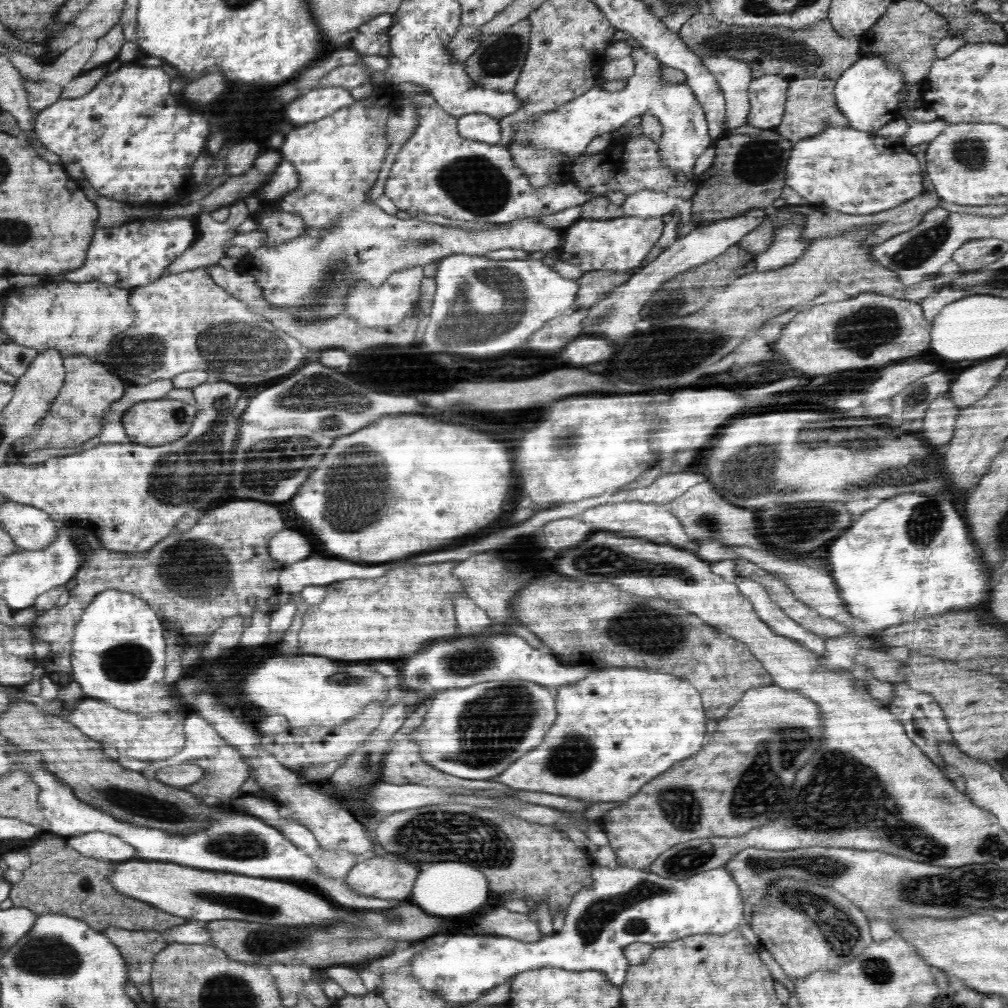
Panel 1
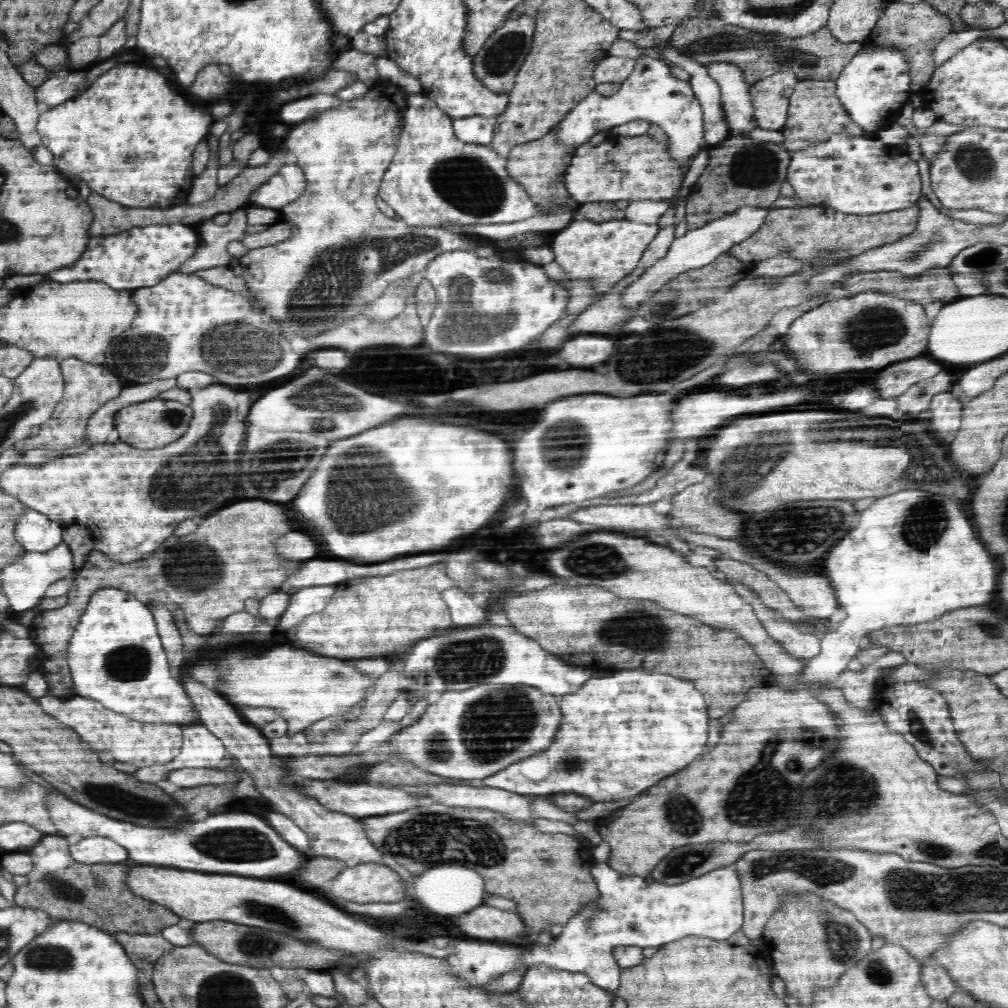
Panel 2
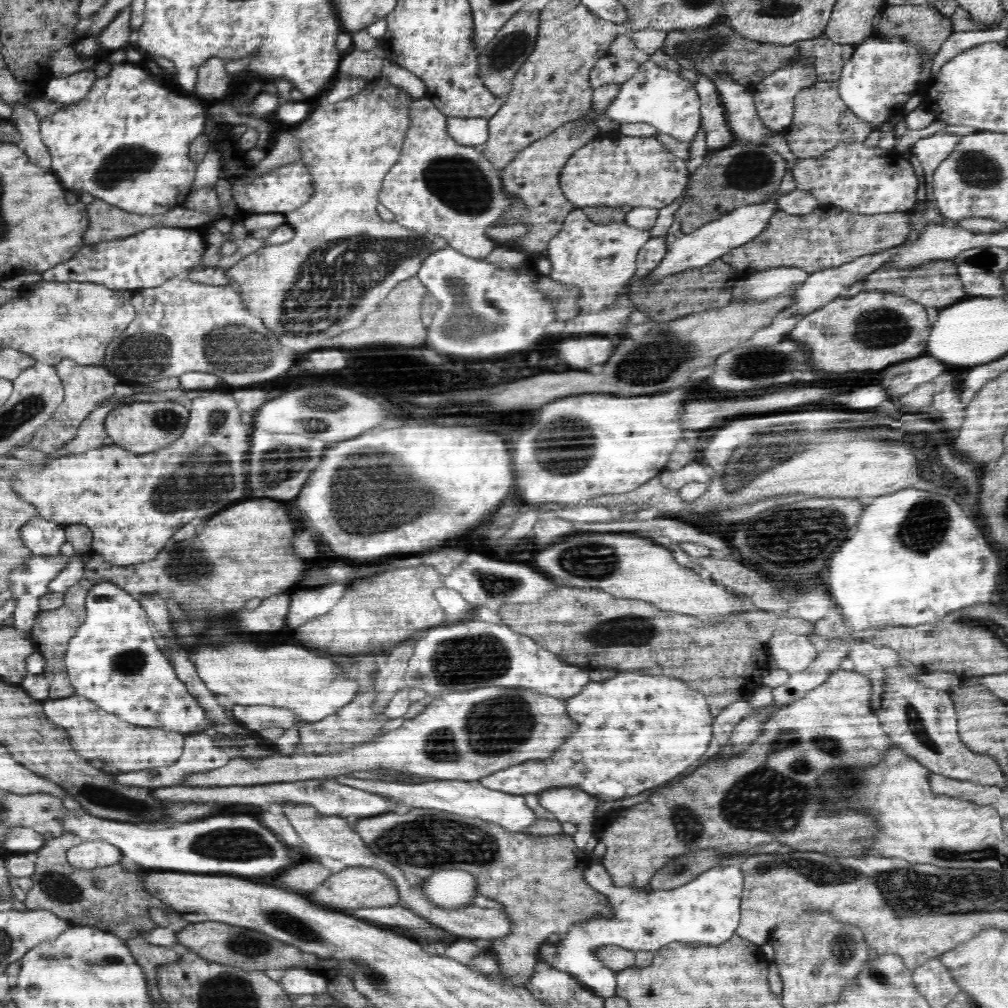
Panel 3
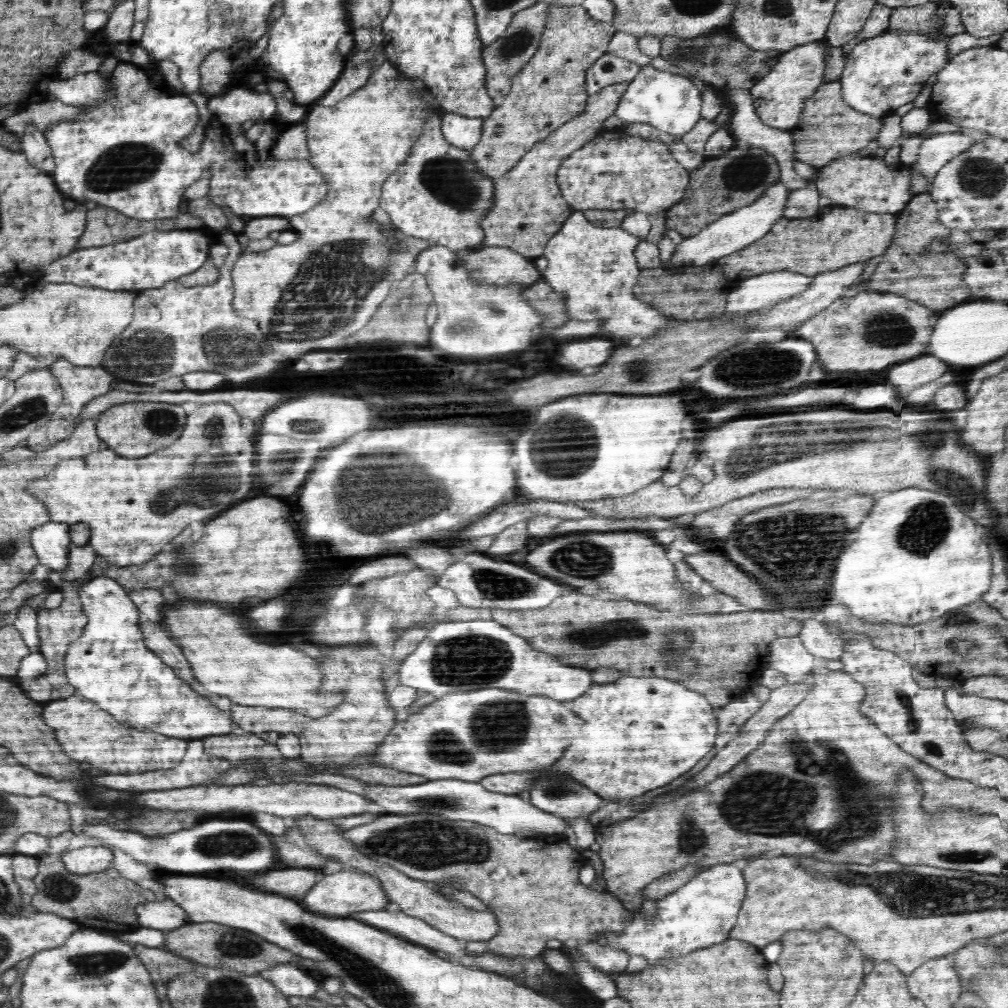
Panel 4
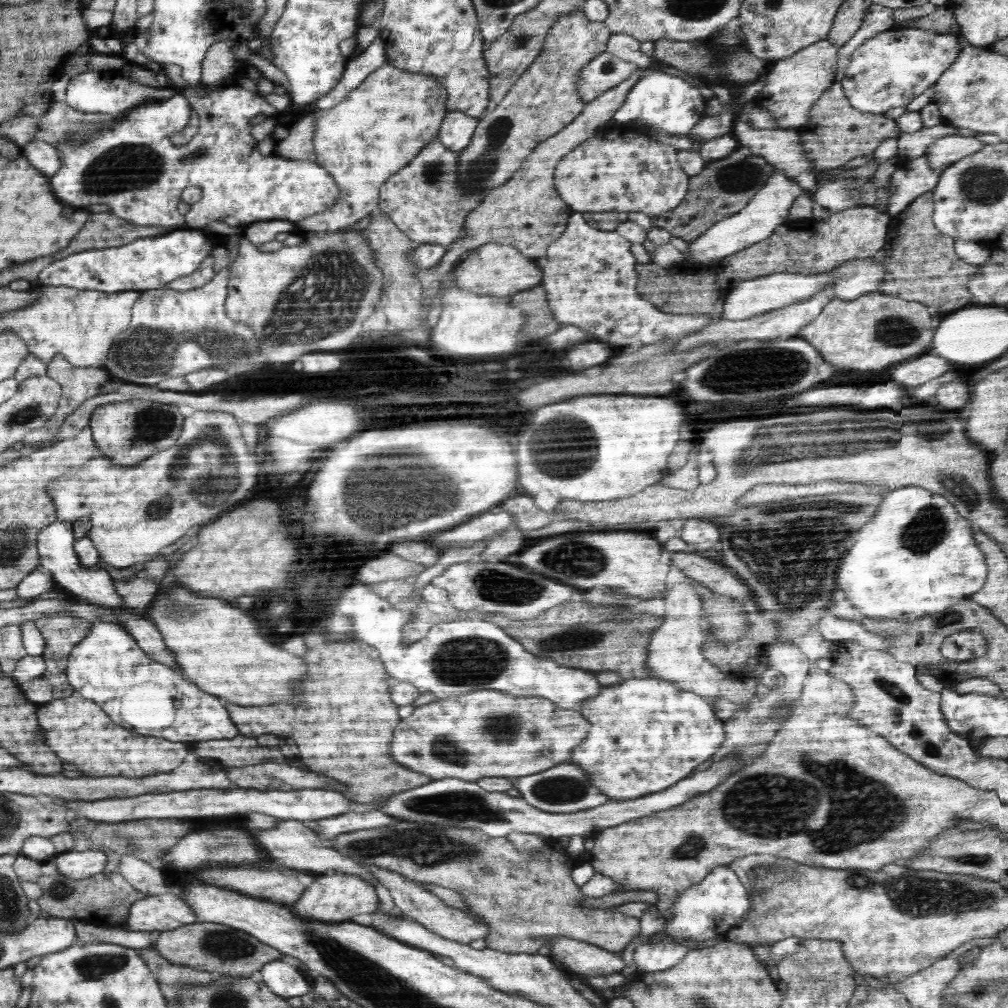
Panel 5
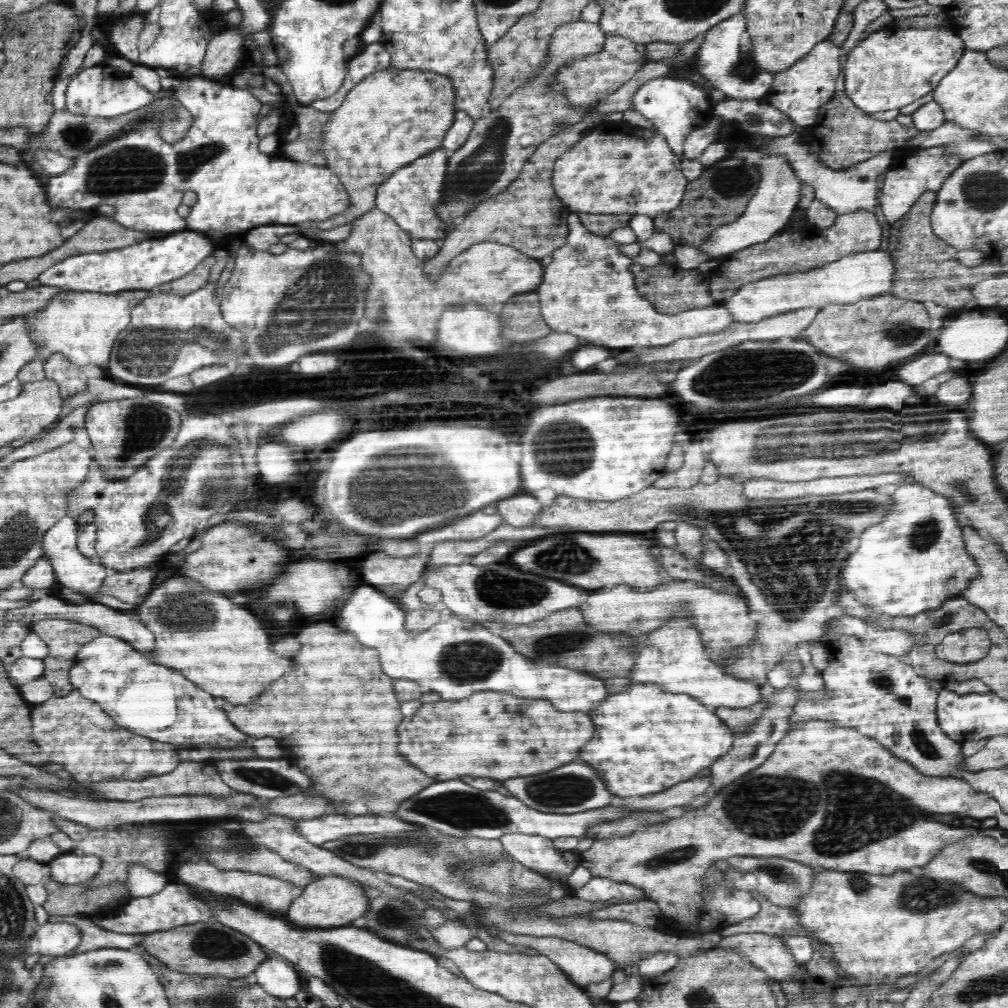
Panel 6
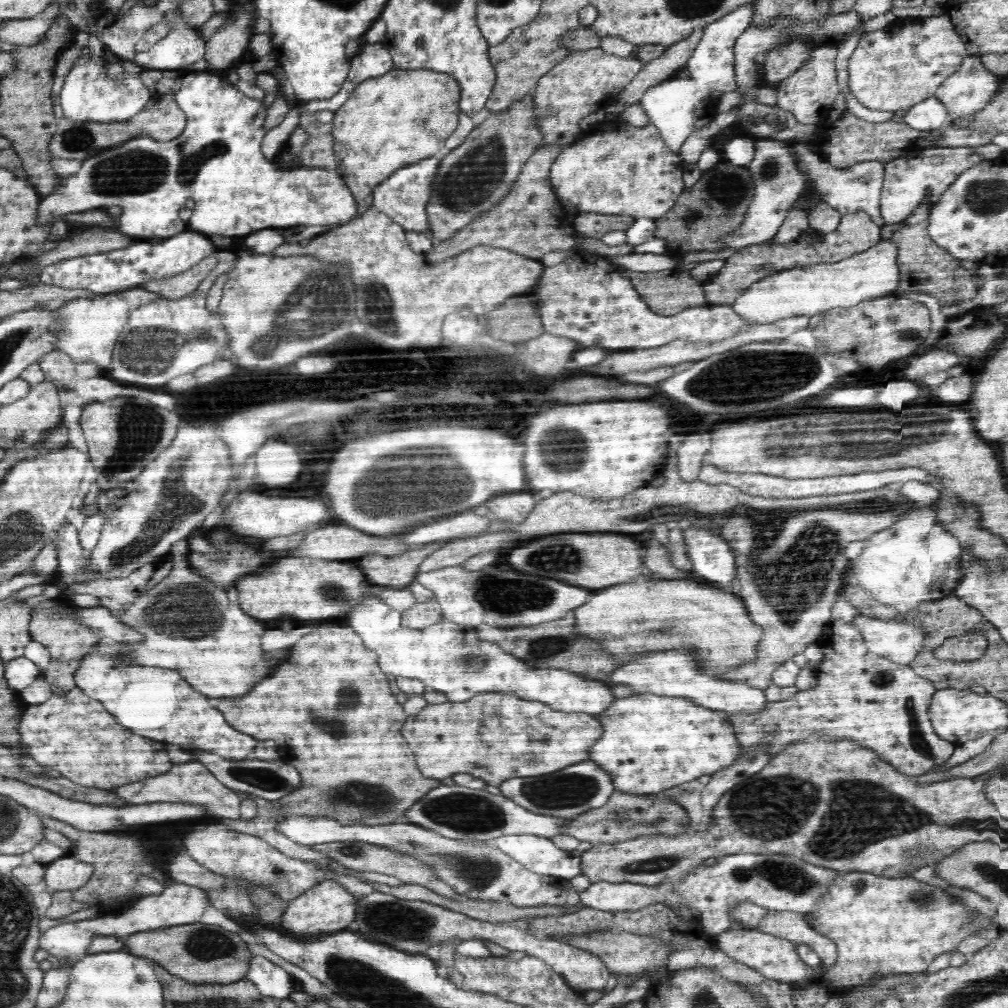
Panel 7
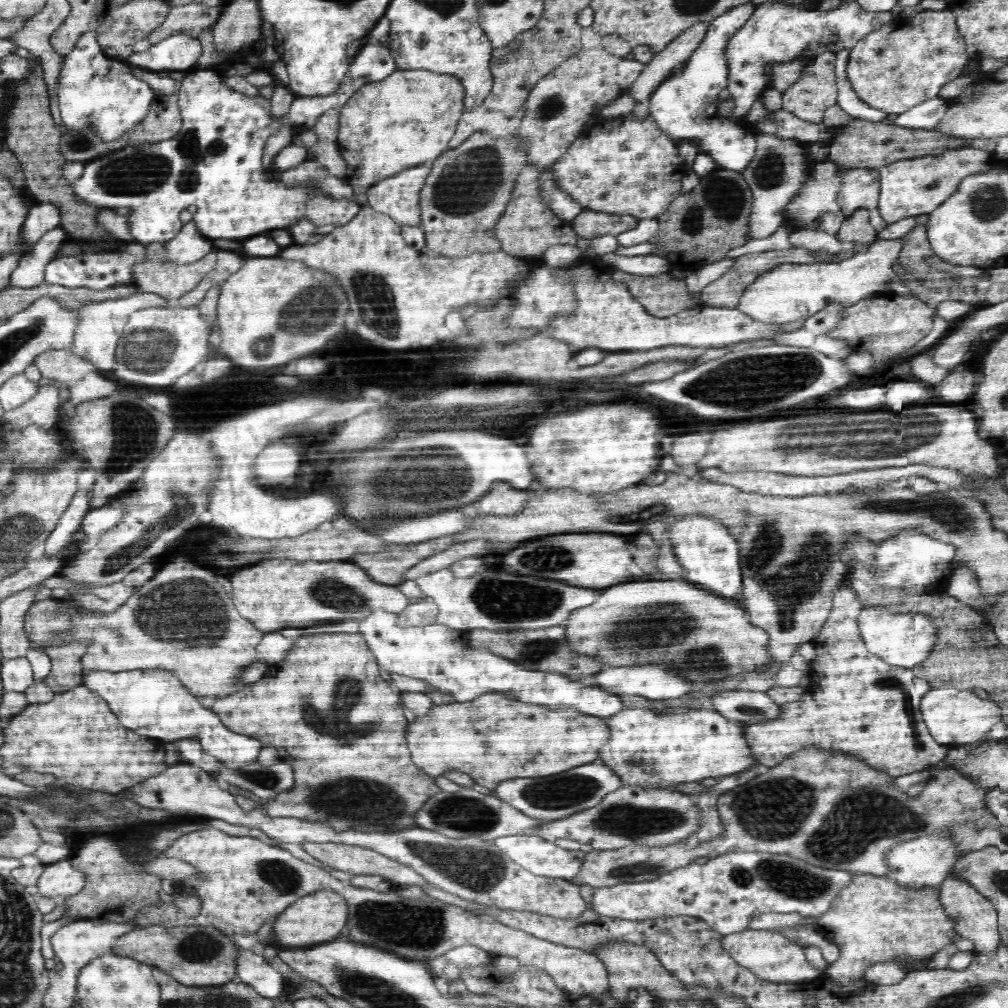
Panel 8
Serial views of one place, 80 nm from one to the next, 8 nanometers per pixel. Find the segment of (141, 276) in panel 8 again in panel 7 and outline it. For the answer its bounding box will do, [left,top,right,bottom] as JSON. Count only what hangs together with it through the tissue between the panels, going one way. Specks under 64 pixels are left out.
[141,254,216,300]

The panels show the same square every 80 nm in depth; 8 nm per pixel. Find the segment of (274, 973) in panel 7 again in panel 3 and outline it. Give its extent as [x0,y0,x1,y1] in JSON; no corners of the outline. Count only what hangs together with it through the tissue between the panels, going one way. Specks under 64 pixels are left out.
[279,967,331,995]

